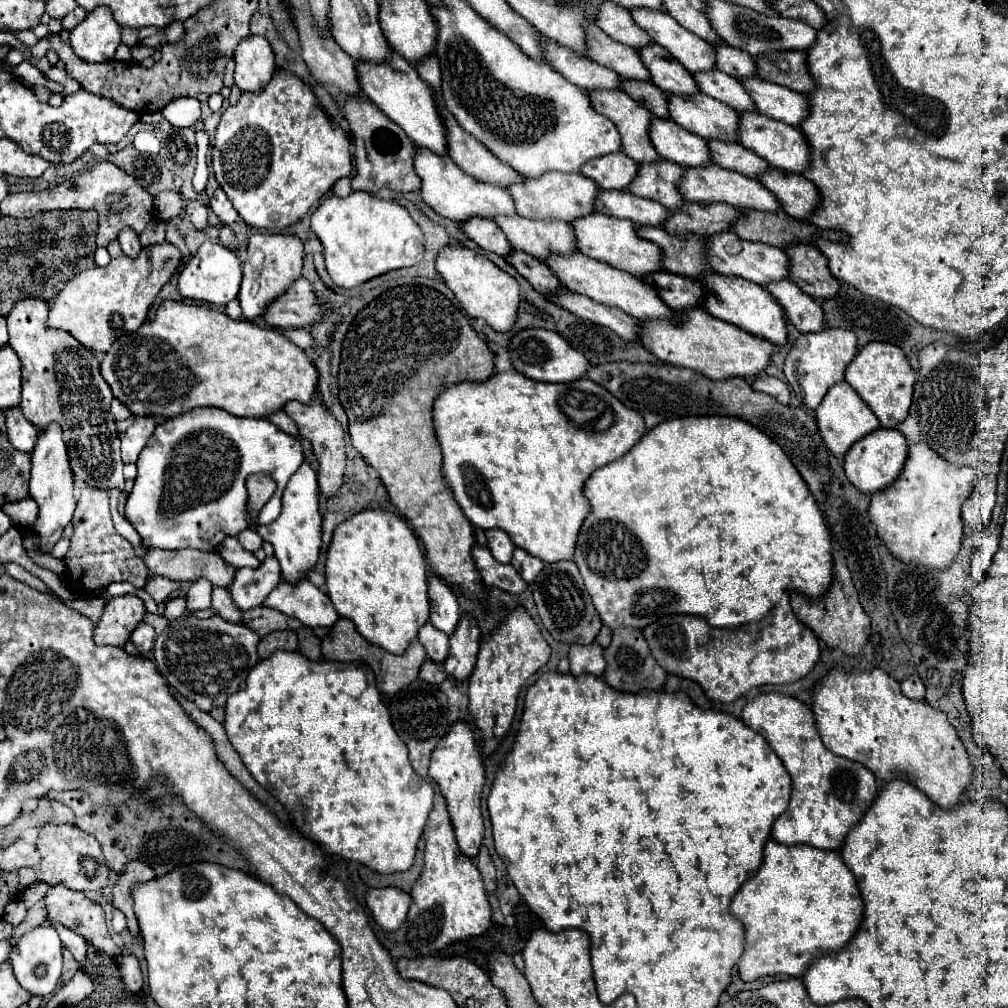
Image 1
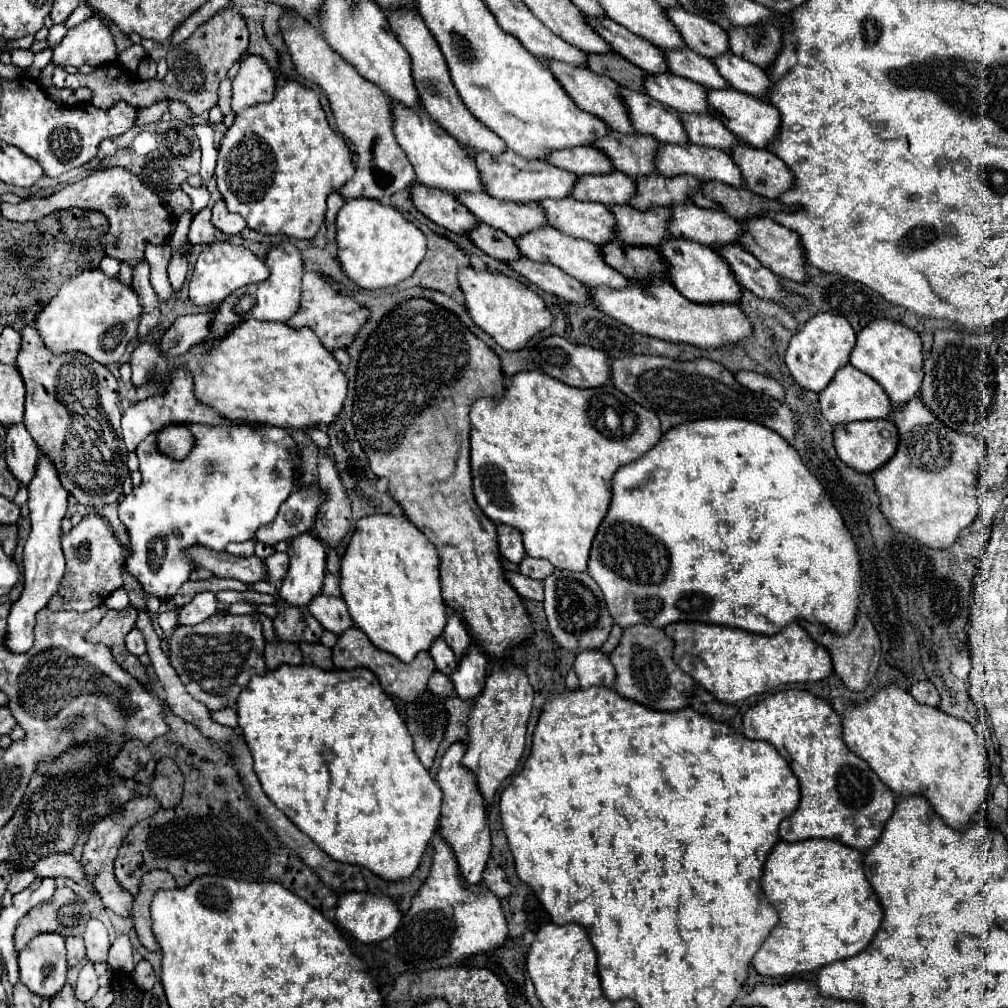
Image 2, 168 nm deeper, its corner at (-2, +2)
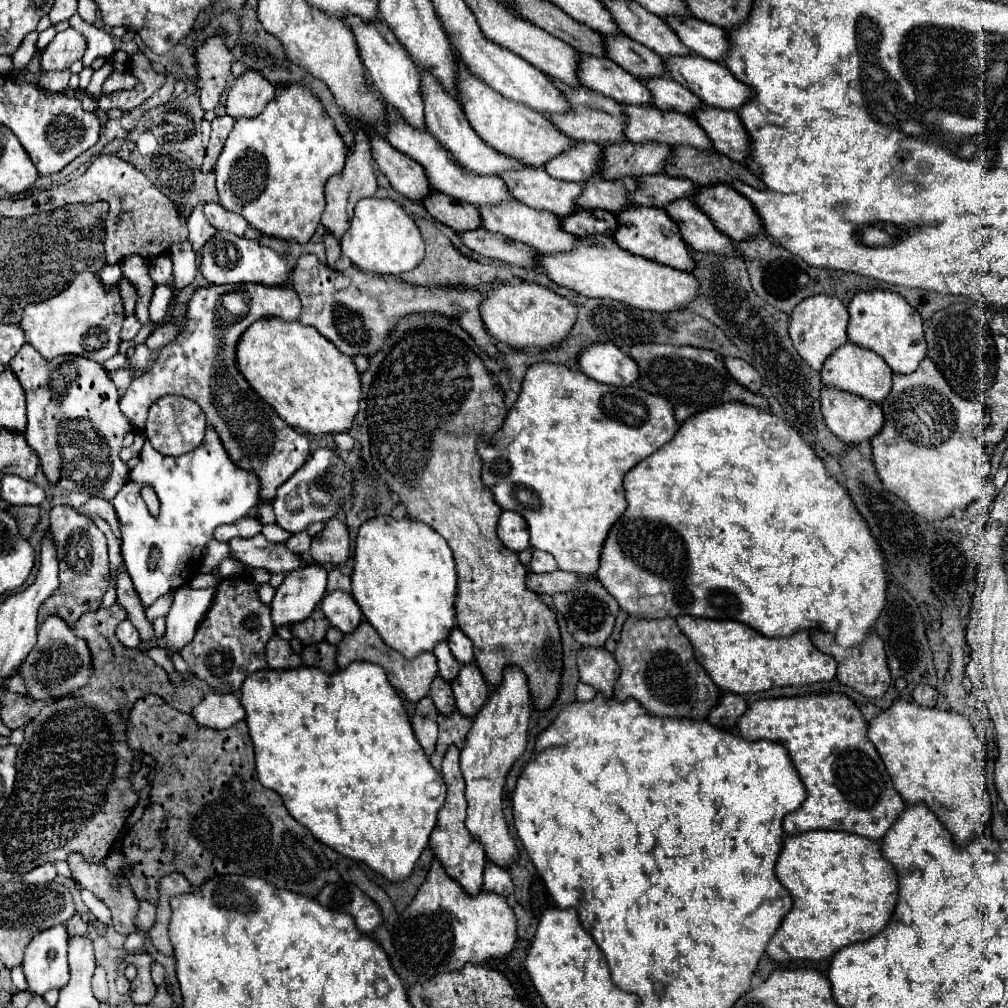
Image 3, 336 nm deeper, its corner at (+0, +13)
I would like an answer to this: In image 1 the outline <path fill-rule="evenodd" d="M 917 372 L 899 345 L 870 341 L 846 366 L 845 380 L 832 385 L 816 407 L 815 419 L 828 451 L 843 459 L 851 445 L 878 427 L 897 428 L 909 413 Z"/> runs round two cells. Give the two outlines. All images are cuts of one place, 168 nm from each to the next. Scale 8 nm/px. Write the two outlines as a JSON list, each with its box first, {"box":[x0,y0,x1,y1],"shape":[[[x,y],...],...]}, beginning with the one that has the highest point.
[{"box":[845,341,917,429],"shape":[[[870,341],[857,350],[851,363],[846,366],[845,380],[852,385],[865,403],[873,409],[880,426],[893,429],[902,423],[913,401],[917,372],[899,345],[887,341]]]},{"box":[814,380,881,459],"shape":[[[848,380],[832,385],[832,388],[828,389],[826,396],[820,402],[820,406],[816,407],[814,412],[824,445],[828,451],[833,452],[833,455],[841,459],[851,445],[856,443],[857,439],[862,439],[868,433],[872,433],[872,431],[881,427],[880,420],[874,414],[873,409],[870,409],[864,399],[860,397],[860,394],[848,383]]]}]

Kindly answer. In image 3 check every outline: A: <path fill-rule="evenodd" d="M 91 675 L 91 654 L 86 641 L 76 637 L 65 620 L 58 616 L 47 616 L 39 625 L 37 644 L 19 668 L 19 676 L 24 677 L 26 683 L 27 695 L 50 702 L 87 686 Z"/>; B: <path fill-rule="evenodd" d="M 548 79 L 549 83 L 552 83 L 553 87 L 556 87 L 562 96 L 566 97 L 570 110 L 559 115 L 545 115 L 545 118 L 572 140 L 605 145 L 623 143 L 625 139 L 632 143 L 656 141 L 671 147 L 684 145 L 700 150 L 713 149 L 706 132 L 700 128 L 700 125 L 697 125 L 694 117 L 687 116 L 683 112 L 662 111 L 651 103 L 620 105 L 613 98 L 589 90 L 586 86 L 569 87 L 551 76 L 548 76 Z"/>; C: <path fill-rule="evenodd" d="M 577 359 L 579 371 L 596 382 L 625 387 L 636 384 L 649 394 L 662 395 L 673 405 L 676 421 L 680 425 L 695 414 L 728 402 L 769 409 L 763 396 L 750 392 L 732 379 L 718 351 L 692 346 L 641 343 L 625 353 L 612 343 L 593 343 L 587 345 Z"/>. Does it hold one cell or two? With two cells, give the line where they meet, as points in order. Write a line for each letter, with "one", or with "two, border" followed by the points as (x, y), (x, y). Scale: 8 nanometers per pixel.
A: one
B: two, border (622, 105), (623, 115), (626, 118), (625, 126), (622, 130), (625, 138)
C: two, border (629, 353), (639, 370), (639, 378), (636, 383)

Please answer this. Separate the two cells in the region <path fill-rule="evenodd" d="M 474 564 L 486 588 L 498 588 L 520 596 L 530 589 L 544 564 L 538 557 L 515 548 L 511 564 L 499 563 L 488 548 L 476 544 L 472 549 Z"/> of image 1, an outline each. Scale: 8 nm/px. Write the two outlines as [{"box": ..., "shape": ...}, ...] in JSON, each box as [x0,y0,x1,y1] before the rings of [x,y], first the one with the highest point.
[{"box":[471,544,530,596],"shape":[[[476,544],[471,553],[486,588],[498,588],[516,596],[530,589],[530,584],[520,577],[512,564],[499,563],[488,548]]]},{"box":[511,548,544,584],"shape":[[[515,548],[511,559],[512,567],[518,572],[520,577],[524,578],[528,584],[532,584],[540,571],[544,568],[544,564],[538,557],[533,557],[530,553],[522,549]]]}]

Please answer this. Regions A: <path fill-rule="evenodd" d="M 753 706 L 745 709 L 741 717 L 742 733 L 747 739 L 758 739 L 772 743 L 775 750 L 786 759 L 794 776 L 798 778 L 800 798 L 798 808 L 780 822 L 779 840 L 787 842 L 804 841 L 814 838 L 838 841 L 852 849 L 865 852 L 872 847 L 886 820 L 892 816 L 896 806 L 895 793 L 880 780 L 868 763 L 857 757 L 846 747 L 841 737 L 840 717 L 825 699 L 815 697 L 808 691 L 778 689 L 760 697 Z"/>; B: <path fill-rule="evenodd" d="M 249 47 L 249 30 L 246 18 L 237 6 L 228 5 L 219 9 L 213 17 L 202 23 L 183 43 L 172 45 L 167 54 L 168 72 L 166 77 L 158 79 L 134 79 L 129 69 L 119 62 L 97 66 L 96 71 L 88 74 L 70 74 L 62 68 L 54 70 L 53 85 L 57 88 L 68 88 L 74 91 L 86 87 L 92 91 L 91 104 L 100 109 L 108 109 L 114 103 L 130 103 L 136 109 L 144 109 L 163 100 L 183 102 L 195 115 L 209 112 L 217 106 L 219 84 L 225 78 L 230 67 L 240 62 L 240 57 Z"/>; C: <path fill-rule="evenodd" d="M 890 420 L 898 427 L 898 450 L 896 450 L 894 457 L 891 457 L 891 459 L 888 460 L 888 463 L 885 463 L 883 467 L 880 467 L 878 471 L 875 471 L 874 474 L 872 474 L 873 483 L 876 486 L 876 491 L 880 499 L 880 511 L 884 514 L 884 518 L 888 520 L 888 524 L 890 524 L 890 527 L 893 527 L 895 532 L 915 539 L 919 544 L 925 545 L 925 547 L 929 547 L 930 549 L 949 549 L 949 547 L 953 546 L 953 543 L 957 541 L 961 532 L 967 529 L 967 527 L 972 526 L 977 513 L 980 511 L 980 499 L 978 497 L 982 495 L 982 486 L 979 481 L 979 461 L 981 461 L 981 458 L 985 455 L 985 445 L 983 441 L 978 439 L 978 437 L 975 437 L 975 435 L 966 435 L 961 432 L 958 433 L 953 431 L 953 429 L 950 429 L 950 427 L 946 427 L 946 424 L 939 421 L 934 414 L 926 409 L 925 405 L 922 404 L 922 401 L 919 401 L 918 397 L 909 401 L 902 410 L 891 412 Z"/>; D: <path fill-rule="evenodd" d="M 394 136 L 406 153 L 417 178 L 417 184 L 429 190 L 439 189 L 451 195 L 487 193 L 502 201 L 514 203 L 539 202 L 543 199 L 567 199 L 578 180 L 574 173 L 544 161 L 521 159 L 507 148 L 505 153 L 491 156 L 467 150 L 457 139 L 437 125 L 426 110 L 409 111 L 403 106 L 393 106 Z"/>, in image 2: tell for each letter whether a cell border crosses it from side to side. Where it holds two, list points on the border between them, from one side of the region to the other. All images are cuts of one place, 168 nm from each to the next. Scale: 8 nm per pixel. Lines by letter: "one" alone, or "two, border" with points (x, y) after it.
A: one
B: one
C: one
D: two, border (469, 150), (479, 171), (487, 192)

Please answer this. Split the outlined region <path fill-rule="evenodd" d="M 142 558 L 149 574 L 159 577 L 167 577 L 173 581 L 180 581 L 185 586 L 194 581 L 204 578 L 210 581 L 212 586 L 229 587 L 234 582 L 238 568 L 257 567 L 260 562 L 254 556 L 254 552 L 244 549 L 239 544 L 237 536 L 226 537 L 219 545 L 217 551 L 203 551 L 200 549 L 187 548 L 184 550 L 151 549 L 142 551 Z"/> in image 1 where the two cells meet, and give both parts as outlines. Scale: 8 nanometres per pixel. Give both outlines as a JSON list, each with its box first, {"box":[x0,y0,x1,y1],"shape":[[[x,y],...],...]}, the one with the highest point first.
[{"box":[217,536,261,568],"shape":[[[237,536],[226,537],[219,545],[217,552],[224,561],[235,565],[236,568],[260,566],[261,561],[256,559],[254,552],[247,551],[242,544],[239,544]]]},{"box":[142,548,238,587],"shape":[[[187,548],[184,550],[151,549],[142,551],[142,558],[149,574],[159,577],[167,577],[173,581],[180,581],[185,586],[204,578],[210,581],[212,586],[229,587],[234,582],[238,568],[224,561],[217,551],[203,551]]]}]

